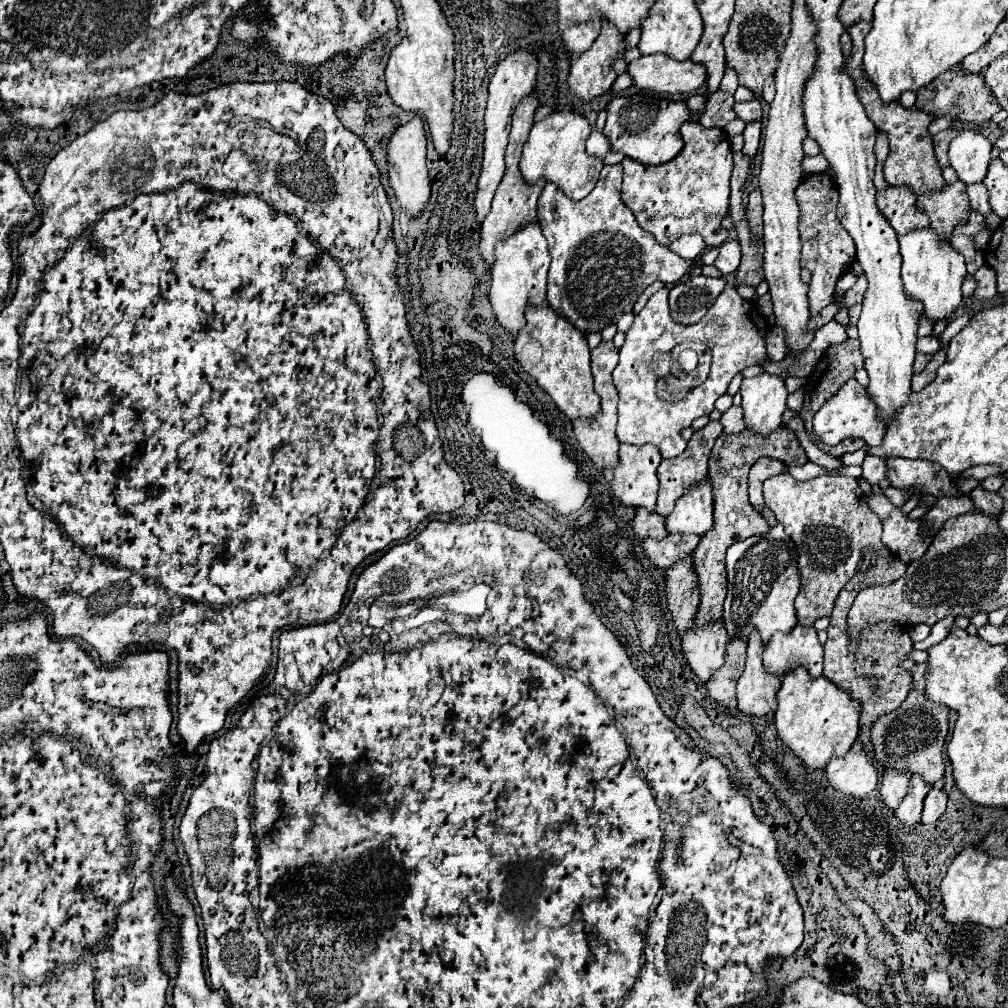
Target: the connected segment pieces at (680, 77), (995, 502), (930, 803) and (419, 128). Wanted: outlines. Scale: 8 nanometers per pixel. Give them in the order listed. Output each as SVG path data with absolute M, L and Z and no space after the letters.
M661 54L641 56L633 60L627 66L627 72L637 88L667 94L695 92L705 84L705 68L693 64L691 60L677 62Z
M975 488L971 492L971 498L973 498L973 504L975 504L975 510L979 510L987 516L999 518L999 514L1003 510L1003 498L997 492L985 492L983 488Z
M933 788L927 798L925 798L925 806L923 806L923 824L933 824L937 822L937 818L945 812L945 804L947 804L947 796L943 790Z
M413 114L407 122L397 124L393 134L389 136L387 144L387 162L389 162L389 182L391 188L395 190L401 206L411 214L417 216L427 200L429 200L429 178L427 178L427 166L425 166L425 130L423 130L423 120Z

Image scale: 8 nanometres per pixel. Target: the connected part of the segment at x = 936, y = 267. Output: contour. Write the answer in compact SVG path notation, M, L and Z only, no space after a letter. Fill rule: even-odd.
M931 228L909 232L909 236L899 238L901 256L903 256L903 286L909 298L923 304L923 316L931 322L951 318L961 306L961 284L965 280L965 260L957 254L949 240L939 240Z

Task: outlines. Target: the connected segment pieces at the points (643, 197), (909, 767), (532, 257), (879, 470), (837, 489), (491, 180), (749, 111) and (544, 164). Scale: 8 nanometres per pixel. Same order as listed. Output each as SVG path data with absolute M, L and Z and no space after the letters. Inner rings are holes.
M691 114L691 118L681 126L681 136L685 140L683 150L661 166L645 166L639 162L633 162L629 158L623 158L623 202L629 206L629 210L635 214L641 228L651 232L661 244L669 246L673 240L681 238L683 234L699 234L703 236L707 248L721 246L729 230L723 228L723 218L729 212L729 178L733 170L733 156L731 156L731 142L729 136L721 128L705 128L699 124L697 114Z
M915 664L911 670L913 680L917 686L909 692L905 702L899 710L893 710L881 716L871 728L871 744L873 744L873 758L883 766L883 770L907 770L909 774L919 774L929 786L935 786L943 780L943 748L947 738L947 712L945 704L933 702L925 694L925 670L927 664Z
M529 224L527 228L521 228L517 234L513 234L507 242L497 244L495 256L497 256L497 260L495 260L495 266L491 272L493 278L491 278L489 302L493 306L497 322L511 336L517 336L527 324L525 308L543 306L545 298L547 298L547 270L551 264L547 240L545 240L539 224Z
M865 456L863 464L863 478L869 482L869 484L877 484L879 480L885 478L885 462L881 458L875 458L875 456Z
M779 474L765 480L763 496L765 506L785 526L785 532L791 536L799 552L801 592L795 598L799 626L813 626L817 618L831 614L837 594L857 574L867 550L881 554L887 562L893 558L881 540L883 524L869 508L869 500L859 488L857 478L817 476L799 482L789 474Z
M519 50L511 56L507 56L495 70L491 82L489 82L489 100L485 108L485 146L483 146L483 164L481 164L481 174L477 180L477 192L475 192L475 212L477 212L477 224L483 222L491 208L493 194L501 182L501 176L505 172L505 146L507 146L507 136L511 128L511 118L519 102L531 94L533 84L537 76L537 60L533 60L533 54Z
M757 98L749 100L749 102L743 102L743 104L735 104L735 112L741 120L745 122L753 122L757 118L761 118L761 102Z
M553 112L541 122L537 122L531 128L529 140L523 146L523 156L519 162L521 180L525 184L535 184L539 180L557 184L571 200L583 200L599 180L599 172L603 168L603 162L595 156L589 156L585 152L585 140L589 138L589 122L587 118L575 114L575 112Z

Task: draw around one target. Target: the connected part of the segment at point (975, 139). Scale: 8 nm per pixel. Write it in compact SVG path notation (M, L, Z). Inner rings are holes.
M961 130L949 144L949 164L965 184L981 182L991 160L991 142L973 130Z

